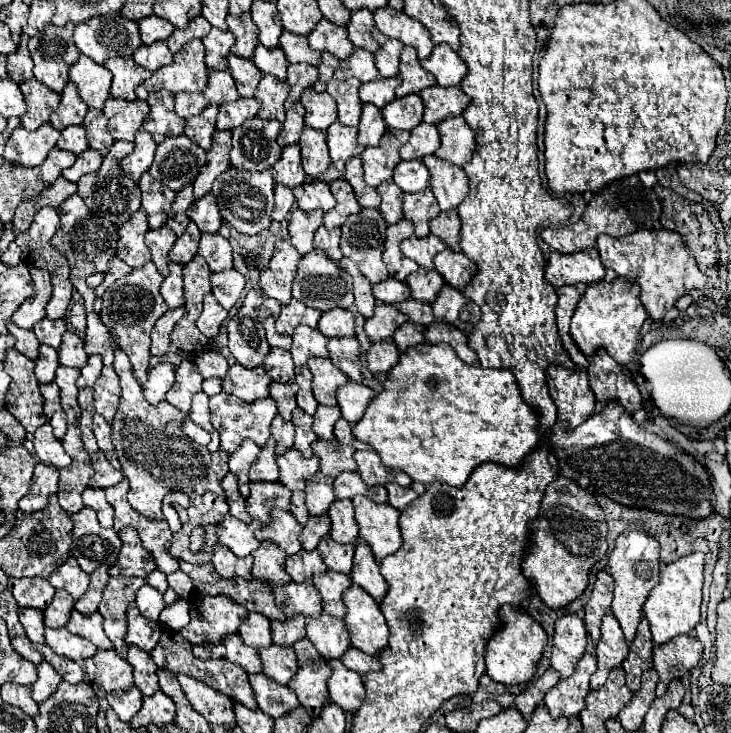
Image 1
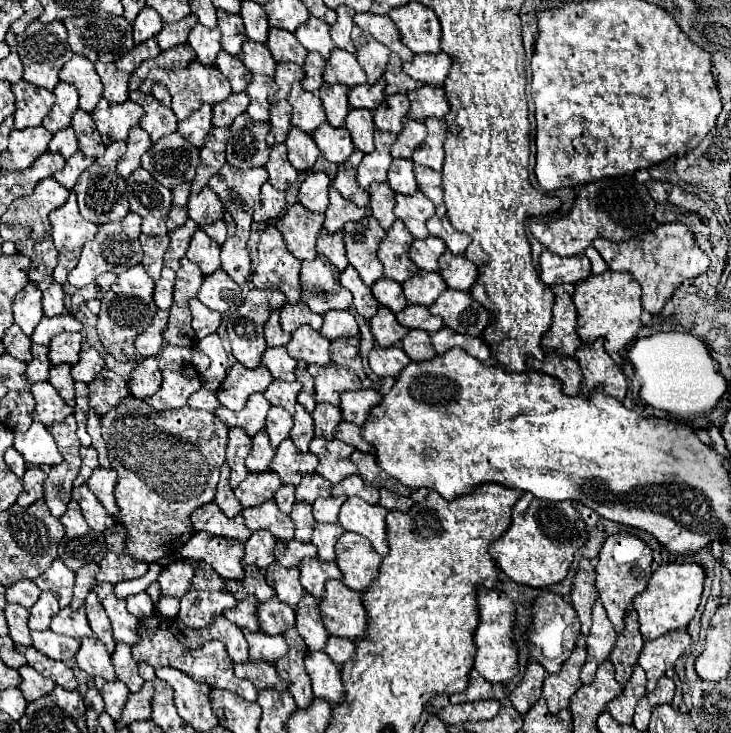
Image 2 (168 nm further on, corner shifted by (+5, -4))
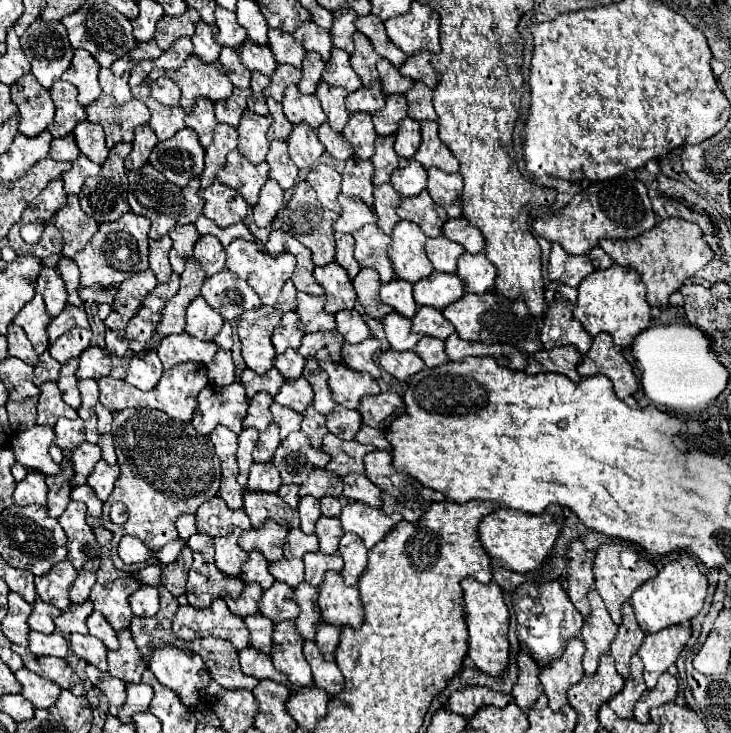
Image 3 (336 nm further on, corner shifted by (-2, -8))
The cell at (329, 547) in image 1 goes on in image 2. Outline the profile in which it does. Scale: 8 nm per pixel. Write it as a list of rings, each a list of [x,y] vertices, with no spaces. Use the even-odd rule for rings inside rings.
[[[315,522],[313,526],[313,536],[311,542],[317,546],[317,554],[321,560],[329,562],[335,560],[335,540],[343,534],[345,530],[341,528],[341,524],[323,524],[323,522]]]

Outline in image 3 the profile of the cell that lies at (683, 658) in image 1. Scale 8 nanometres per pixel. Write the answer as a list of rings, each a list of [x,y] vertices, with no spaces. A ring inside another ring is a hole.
[[[672,626],[672,628],[664,628],[656,634],[648,634],[644,638],[644,644],[638,650],[638,656],[644,662],[644,680],[650,690],[656,686],[658,676],[676,664],[682,648],[688,644],[690,636],[692,636],[690,628]]]

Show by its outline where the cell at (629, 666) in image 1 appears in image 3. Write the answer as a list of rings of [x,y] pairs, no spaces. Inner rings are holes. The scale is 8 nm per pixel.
[[[626,602],[622,606],[622,614],[624,614],[624,622],[618,626],[618,634],[610,646],[610,656],[616,660],[616,670],[618,674],[628,680],[630,676],[630,658],[634,654],[638,654],[640,650],[640,644],[644,642],[644,632],[640,630],[640,626],[636,624],[636,618],[634,618],[634,608],[630,606],[630,602]]]

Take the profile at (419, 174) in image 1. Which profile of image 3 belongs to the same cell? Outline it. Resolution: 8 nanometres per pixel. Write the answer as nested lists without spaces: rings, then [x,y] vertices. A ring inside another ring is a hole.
[[[400,158],[396,172],[392,172],[392,186],[400,196],[414,196],[414,194],[422,192],[426,188],[426,168],[420,162],[416,162],[414,158],[408,158],[408,160]]]

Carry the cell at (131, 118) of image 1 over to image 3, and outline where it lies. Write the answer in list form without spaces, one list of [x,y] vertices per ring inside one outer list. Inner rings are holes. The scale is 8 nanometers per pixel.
[[[102,94],[84,110],[90,122],[100,124],[104,128],[108,148],[118,142],[132,142],[134,130],[142,124],[148,124],[150,120],[150,110],[144,102],[130,100],[128,104],[116,104],[106,94]]]

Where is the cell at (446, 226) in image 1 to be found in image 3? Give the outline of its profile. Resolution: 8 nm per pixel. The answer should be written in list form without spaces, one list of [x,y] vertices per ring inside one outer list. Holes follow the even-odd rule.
[[[464,218],[448,220],[442,228],[442,236],[452,242],[462,244],[468,254],[478,254],[478,252],[482,252],[482,246],[484,246],[482,232],[476,226],[468,224]]]

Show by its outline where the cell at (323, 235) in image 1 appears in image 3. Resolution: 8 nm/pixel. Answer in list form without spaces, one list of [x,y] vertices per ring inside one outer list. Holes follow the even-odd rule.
[[[336,232],[336,256],[334,260],[346,268],[348,276],[354,278],[360,270],[360,264],[356,262],[354,258],[354,238],[352,234],[342,234],[342,232]]]

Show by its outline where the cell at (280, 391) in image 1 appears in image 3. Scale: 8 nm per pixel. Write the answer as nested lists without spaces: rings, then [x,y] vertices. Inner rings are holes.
[[[296,378],[296,380],[286,380],[280,388],[280,392],[274,396],[274,400],[282,406],[288,406],[300,414],[304,414],[306,406],[312,404],[312,388],[306,378]]]

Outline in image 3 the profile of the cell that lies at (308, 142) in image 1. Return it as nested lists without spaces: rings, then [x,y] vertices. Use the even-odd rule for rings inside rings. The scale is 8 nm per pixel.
[[[296,124],[290,138],[288,138],[290,158],[300,170],[310,170],[316,166],[318,158],[326,152],[326,148],[320,144],[316,132],[308,128],[308,124]]]

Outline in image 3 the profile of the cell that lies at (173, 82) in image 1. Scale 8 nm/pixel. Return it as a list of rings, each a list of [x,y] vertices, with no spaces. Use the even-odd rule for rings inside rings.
[[[180,38],[180,40],[176,40],[176,44],[170,46],[170,50],[162,52],[160,58],[156,58],[156,60],[144,60],[144,62],[140,62],[140,66],[146,72],[150,72],[154,68],[177,70],[184,66],[184,62],[186,62],[188,56],[192,56],[192,42],[190,42],[190,38]]]

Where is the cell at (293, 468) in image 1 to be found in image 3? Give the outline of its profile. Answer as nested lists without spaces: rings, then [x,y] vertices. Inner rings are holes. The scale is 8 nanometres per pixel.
[[[292,432],[276,450],[272,464],[278,468],[284,484],[302,484],[314,468],[324,468],[330,456],[314,450],[302,432]]]

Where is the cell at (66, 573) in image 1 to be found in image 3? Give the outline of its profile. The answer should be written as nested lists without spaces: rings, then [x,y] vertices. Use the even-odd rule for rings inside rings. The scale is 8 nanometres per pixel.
[[[62,560],[54,564],[46,576],[36,578],[36,592],[44,602],[50,602],[56,608],[64,610],[72,604],[68,596],[68,588],[72,586],[72,580],[76,576],[78,572],[74,570],[74,566],[68,560]]]

